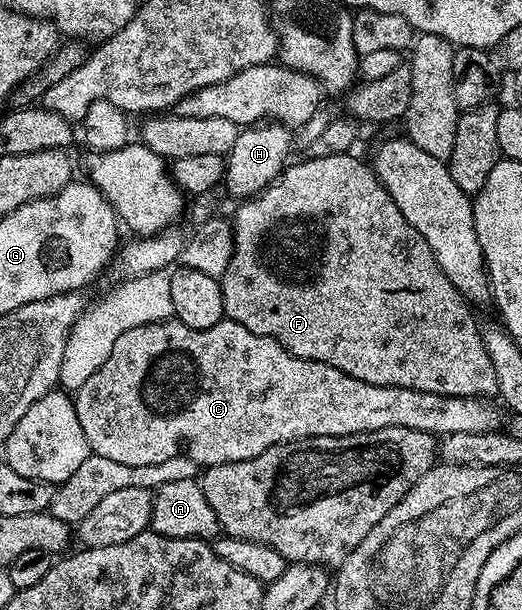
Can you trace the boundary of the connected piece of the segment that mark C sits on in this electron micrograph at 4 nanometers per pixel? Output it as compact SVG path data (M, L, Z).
M171 317L160 323L140 325L136 329L128 329L128 333L120 333L120 337L116 337L116 345L112 345L112 353L108 353L108 361L104 361L104 365L100 365L100 369L96 369L96 373L92 373L92 377L88 377L88 381L84 381L84 385L80 385L80 389L73 392L72 398L76 417L80 417L80 429L84 429L84 437L88 437L91 452L100 457L108 457L120 465L160 465L160 461L168 461L171 457L188 457L197 463L199 468L205 469L221 463L244 461L248 457L264 453L264 449L272 449L272 445L292 443L296 439L310 439L313 435L351 435L368 433L372 429L403 427L420 429L429 435L441 437L452 433L488 433L503 426L502 415L490 404L493 402L489 398L460 399L436 393L420 393L416 389L372 385L368 381L348 377L348 373L332 365L296 357L285 351L272 337L252 333L252 329L244 329L244 325L225 317L216 325L212 325L212 329L188 329L188 325Z

